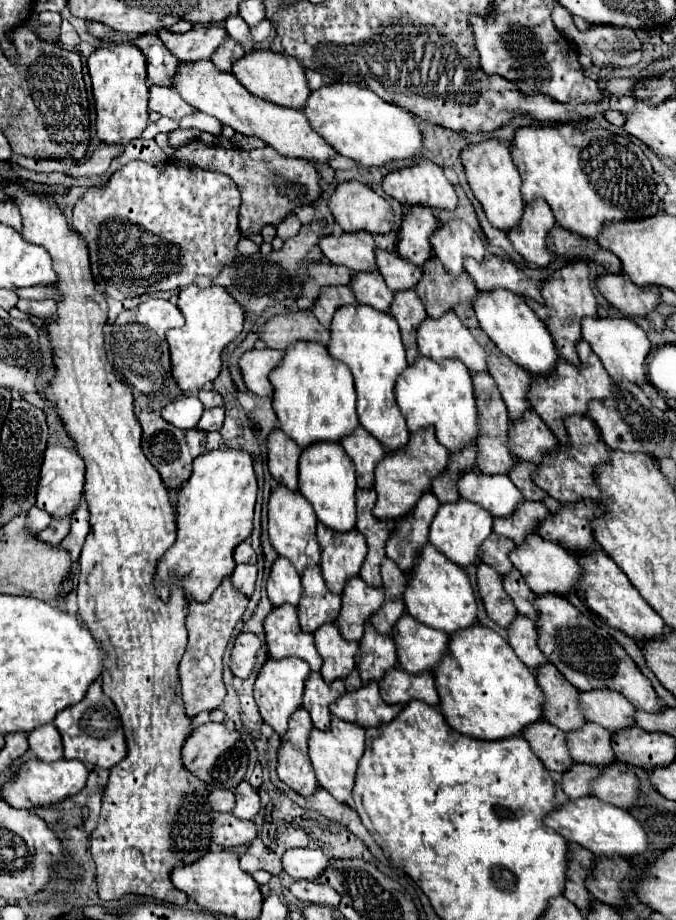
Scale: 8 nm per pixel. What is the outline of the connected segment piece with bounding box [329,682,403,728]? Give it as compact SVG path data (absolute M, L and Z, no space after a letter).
M369 682L367 686L359 688L359 692L347 692L343 698L331 704L331 714L339 720L357 724L361 728L375 728L381 724L389 724L403 706L389 706L379 696L377 682Z

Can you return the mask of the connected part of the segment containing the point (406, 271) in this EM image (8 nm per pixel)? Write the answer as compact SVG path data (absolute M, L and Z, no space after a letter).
M375 250L375 256L379 272L393 292L415 288L419 278L423 276L423 268L415 268L415 264L405 262L397 252Z

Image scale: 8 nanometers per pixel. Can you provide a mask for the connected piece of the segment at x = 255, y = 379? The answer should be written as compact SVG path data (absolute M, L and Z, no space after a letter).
M255 348L241 356L239 366L247 388L257 396L273 396L273 384L269 382L271 370L281 362L283 352L273 348Z

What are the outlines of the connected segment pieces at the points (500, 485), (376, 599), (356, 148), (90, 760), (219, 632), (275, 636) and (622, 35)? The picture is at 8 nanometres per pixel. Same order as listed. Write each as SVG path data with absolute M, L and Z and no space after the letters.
M463 476L463 484L459 484L459 492L469 502L479 504L495 518L507 518L519 502L523 500L523 492L515 484L511 484L509 476Z
M359 576L355 580L347 580L347 588L343 590L343 606L339 612L339 630L345 640L359 642L363 638L365 622L381 608L385 592L381 588L367 586Z
M337 82L315 90L303 112L315 132L319 132L341 156L353 158L361 166L383 166L387 162L413 160L421 156L425 148L415 114L381 100L375 92L357 84Z
M95 680L87 692L87 696L75 704L69 706L65 710L61 710L53 724L57 726L61 738L65 736L63 742L63 750L65 750L65 758L67 760L81 760L87 764L95 764L101 768L111 768L115 766L119 760L125 758L125 736L123 736L123 728L119 724L119 714L115 704L101 692L101 680Z
M227 576L219 584L219 588L213 592L213 596L207 602L189 600L189 614L187 614L189 644L179 666L179 676L183 686L185 712L193 718L203 710L211 712L213 708L217 708L227 694L223 682L223 654L231 640L231 632L235 624L241 620L245 608L247 608L247 596L233 586L231 576Z
M283 604L283 608L273 608L273 612L265 618L265 636L269 654L275 660L281 658L301 658L305 660L313 672L321 670L321 656L315 648L313 634L303 634L297 618L297 610L289 604Z
M559 4L553 10L553 22L559 28L559 32L563 32L563 36L567 36L577 46L577 50L587 54L593 60L593 64L597 62L599 68L607 68L607 66L633 68L641 62L641 42L637 40L635 32L631 32L627 28L595 28L595 26L591 26L589 32L579 32L573 24L573 16Z

